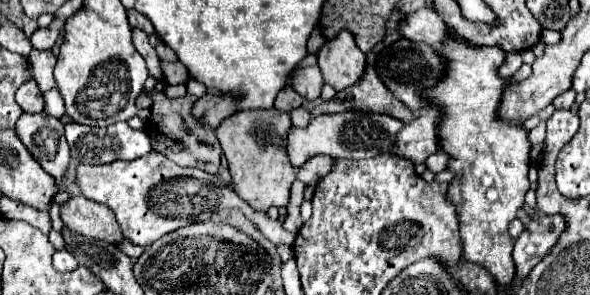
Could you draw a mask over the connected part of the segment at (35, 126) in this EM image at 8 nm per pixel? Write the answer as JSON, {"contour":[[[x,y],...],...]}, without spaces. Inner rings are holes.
{"contour":[[[45,112],[23,114],[17,120],[17,136],[41,164],[45,172],[61,180],[69,166],[69,144],[65,142],[63,122]]]}

